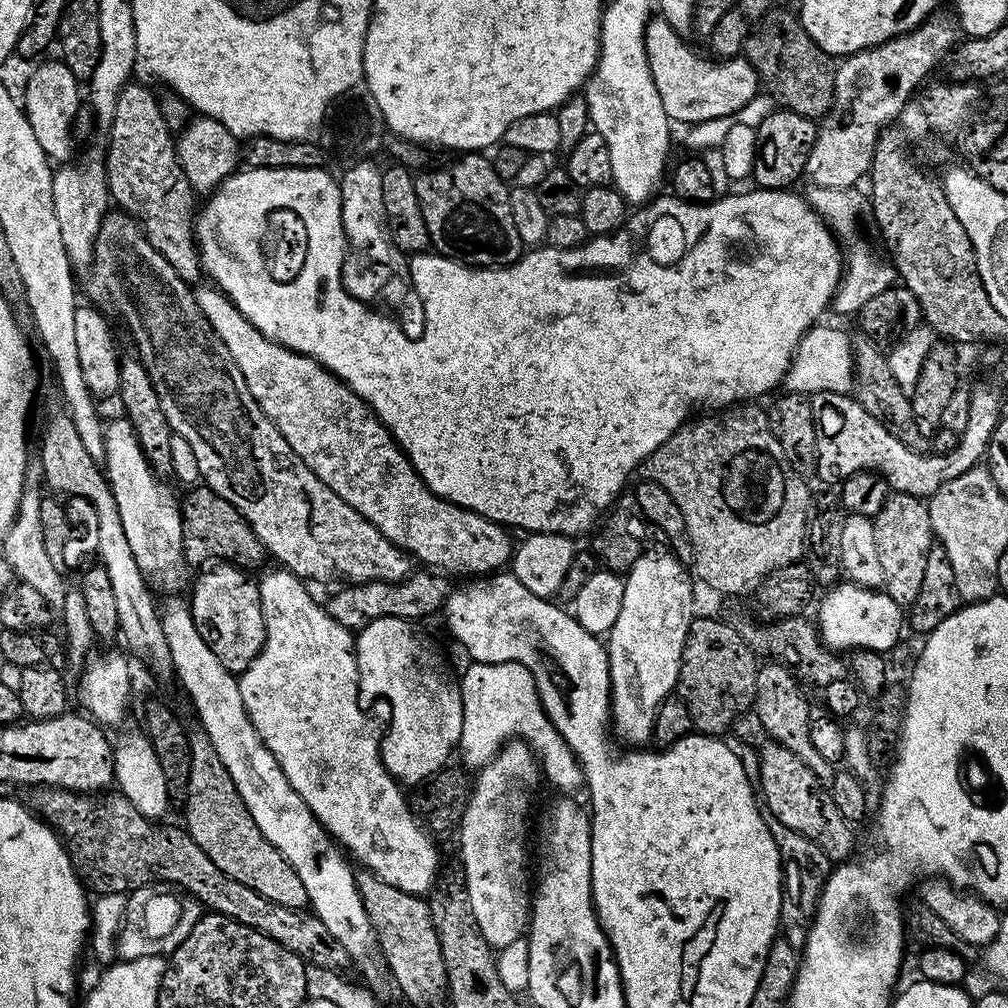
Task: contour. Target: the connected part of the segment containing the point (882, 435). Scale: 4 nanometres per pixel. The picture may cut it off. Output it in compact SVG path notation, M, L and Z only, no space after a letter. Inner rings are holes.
M980 388L976 393L973 391L968 397L970 418L966 418L966 426L959 432L954 450L928 454L923 458L910 458L908 448L898 438L890 434L877 418L872 418L856 400L855 395L843 392L818 392L811 397L811 401L812 413L816 419L815 475L820 475L826 483L836 486L848 476L859 472L874 472L888 483L892 492L901 492L921 498L931 498L938 490L942 490L942 486L946 486L946 482L951 482L953 478L958 478L958 474L966 474L966 470L977 467L987 457L988 443L992 440L994 430L1002 419L999 398L990 389Z

